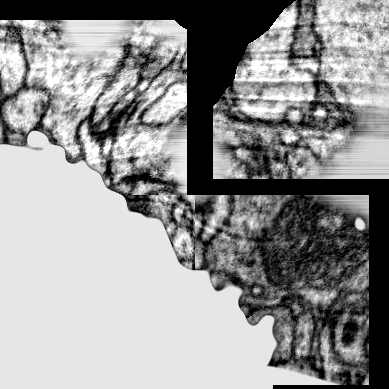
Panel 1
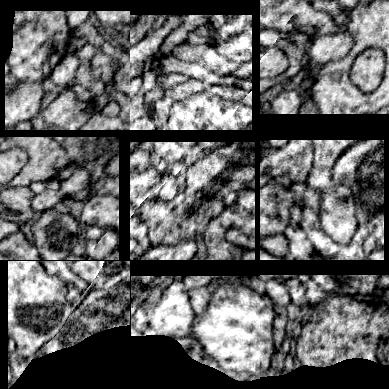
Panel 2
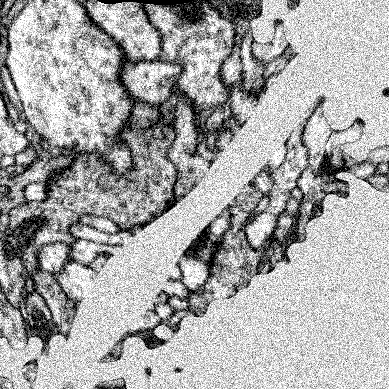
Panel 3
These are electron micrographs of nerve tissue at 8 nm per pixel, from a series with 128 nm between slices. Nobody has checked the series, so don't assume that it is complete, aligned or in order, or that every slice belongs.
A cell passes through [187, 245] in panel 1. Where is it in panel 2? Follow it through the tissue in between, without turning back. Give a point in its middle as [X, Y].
[142, 189]

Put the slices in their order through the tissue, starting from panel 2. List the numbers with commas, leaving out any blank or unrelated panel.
2, 3, 1

